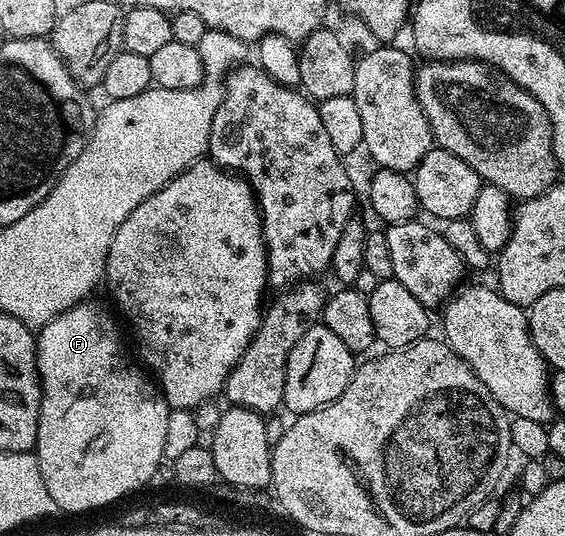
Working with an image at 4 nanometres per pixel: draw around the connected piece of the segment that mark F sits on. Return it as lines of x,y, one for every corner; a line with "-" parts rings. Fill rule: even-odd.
85,300
54,316
54,320
39,327
36,334
40,415
34,453
46,484
49,503
68,514
96,510
134,493
155,476
160,462
165,461
166,420
170,407
153,379
124,355
115,320
102,307
92,304

